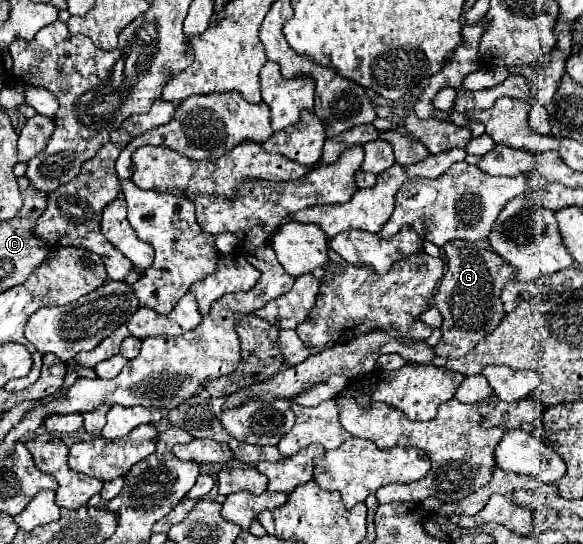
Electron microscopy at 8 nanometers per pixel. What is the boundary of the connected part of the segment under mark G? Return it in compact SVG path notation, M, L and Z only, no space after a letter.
M448 241L444 247L446 255L446 273L436 289L434 295L434 305L442 313L442 339L434 347L436 355L448 357L448 359L458 359L466 357L482 337L492 333L498 323L504 317L502 301L500 301L500 291L502 287L512 281L514 269L502 261L494 251L476 247L470 241Z

